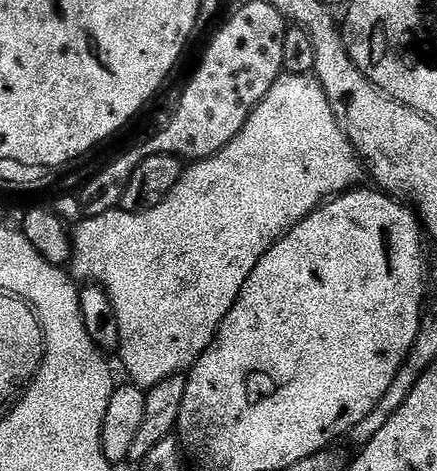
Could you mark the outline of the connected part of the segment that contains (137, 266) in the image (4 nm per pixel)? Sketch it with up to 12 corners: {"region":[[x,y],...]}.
{"region":[[311,75],[145,213],[74,228],[144,389],[361,160]]}

